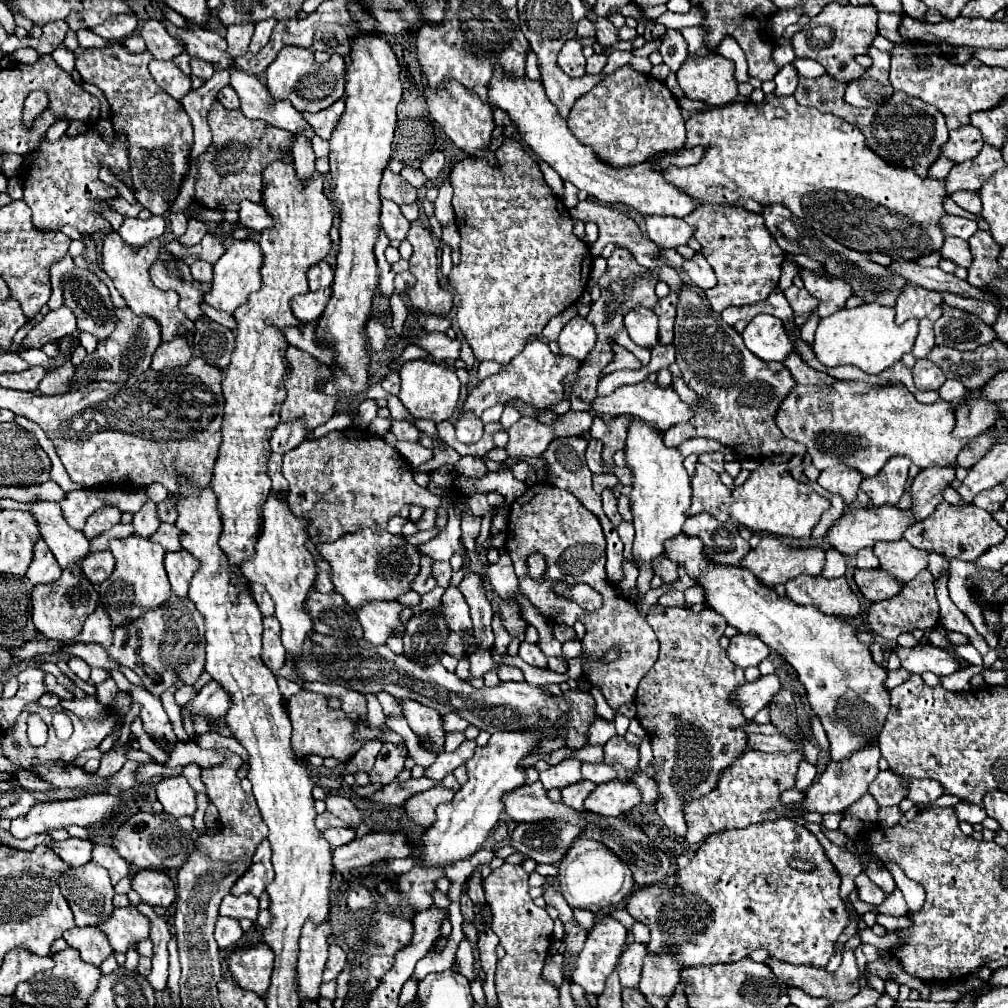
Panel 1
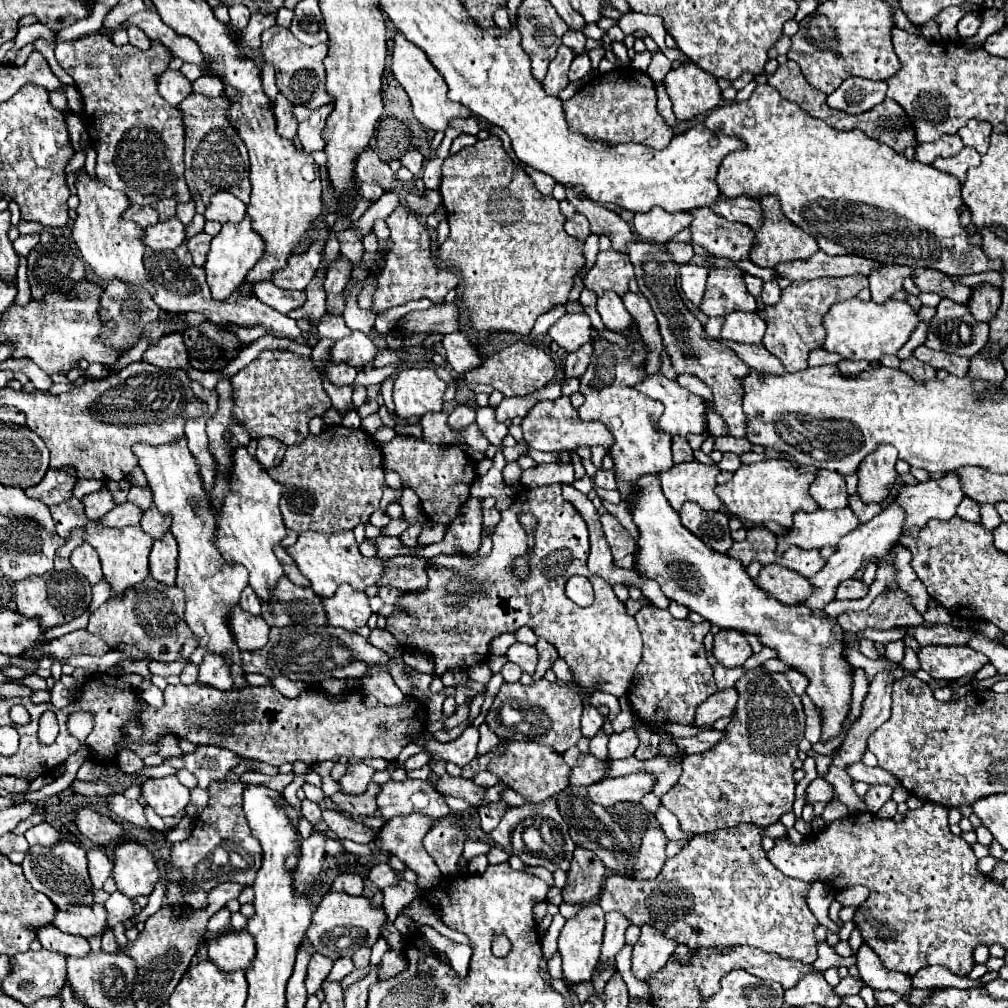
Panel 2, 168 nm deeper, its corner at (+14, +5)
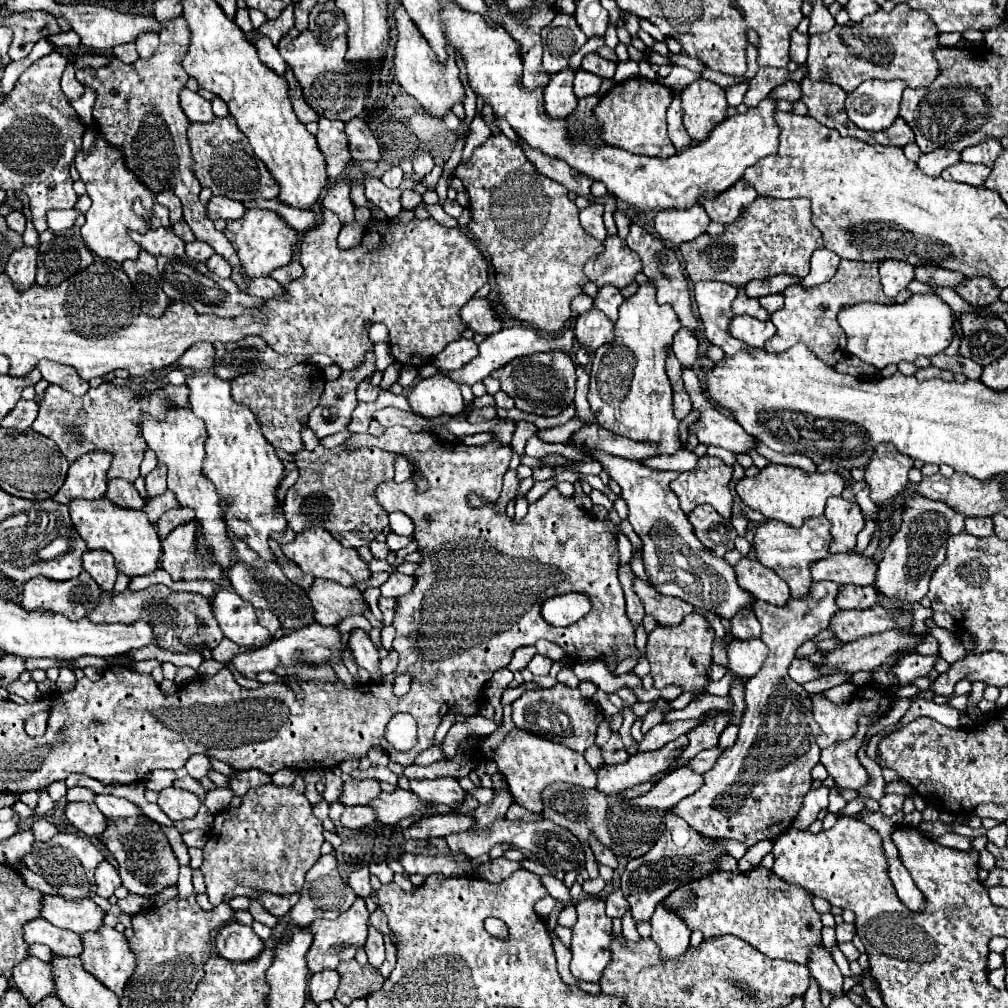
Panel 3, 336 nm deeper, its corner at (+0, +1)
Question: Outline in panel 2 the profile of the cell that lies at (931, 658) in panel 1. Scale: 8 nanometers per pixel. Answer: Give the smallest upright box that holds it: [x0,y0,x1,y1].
[918,646,990,680]

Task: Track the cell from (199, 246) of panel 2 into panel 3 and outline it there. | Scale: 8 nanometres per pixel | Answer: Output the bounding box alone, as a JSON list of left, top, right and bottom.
[206,254,232,278]

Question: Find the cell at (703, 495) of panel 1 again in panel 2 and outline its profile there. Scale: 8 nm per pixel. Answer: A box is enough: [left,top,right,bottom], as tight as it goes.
[660,460,722,510]

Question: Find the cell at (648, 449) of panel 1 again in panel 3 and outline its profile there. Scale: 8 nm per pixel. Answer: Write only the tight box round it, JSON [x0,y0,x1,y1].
[588,284,682,456]

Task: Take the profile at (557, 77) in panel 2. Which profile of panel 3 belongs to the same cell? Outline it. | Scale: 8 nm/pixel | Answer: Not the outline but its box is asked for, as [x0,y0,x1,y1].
[544,68,578,118]

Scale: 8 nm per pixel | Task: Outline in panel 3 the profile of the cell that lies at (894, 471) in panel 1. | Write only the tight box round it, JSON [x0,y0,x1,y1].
[866,446,912,506]

